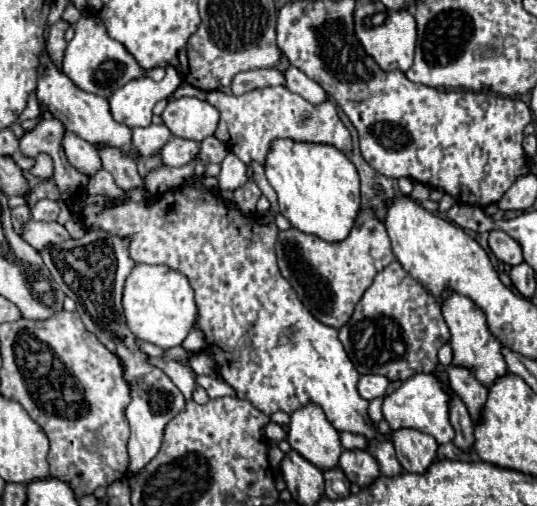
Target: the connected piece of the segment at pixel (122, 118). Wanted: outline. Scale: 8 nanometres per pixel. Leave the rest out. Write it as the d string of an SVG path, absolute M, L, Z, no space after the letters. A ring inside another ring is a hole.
M166 68L166 76L160 82L152 78L130 80L110 96L112 118L128 128L150 126L152 108L158 100L168 98L182 82L182 76L176 68Z

